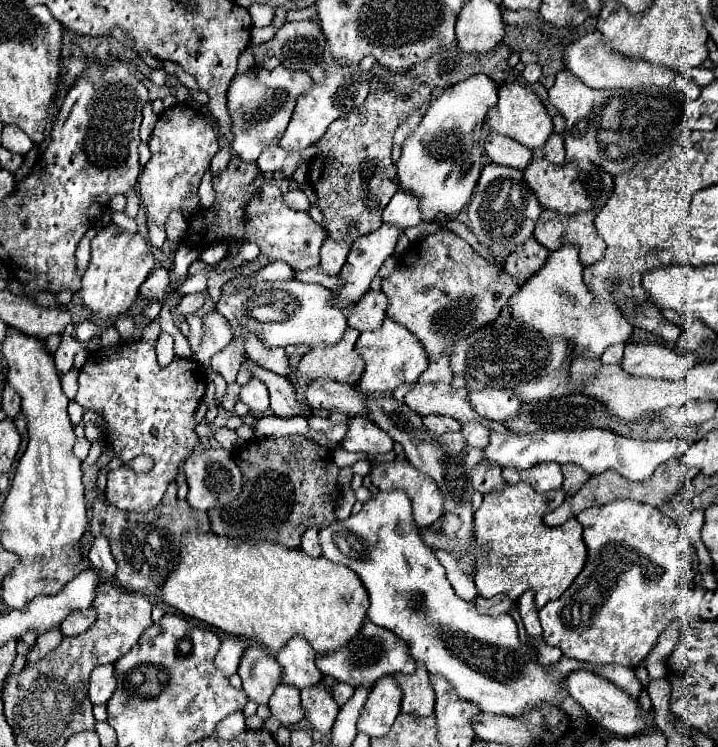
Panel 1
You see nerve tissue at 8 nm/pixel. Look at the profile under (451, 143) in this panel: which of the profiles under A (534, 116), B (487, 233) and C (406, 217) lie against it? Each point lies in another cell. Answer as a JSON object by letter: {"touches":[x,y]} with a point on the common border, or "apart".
{"A":{"touches":[493,106]},"B":{"touches":[474,189]},"C":{"touches":[416,198]}}

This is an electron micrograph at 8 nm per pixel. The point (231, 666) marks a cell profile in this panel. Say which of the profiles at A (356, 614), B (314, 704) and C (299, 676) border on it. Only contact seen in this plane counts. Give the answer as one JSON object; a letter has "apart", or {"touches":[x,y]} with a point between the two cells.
{"A":{"touches":[239,636]},"B":"apart","C":"apart"}

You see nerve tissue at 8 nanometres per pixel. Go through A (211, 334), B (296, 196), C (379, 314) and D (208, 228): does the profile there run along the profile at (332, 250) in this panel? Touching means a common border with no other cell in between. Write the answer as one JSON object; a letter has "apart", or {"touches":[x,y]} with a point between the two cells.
{"A":"apart","B":"apart","C":"apart","D":{"touches":[319,250]}}

